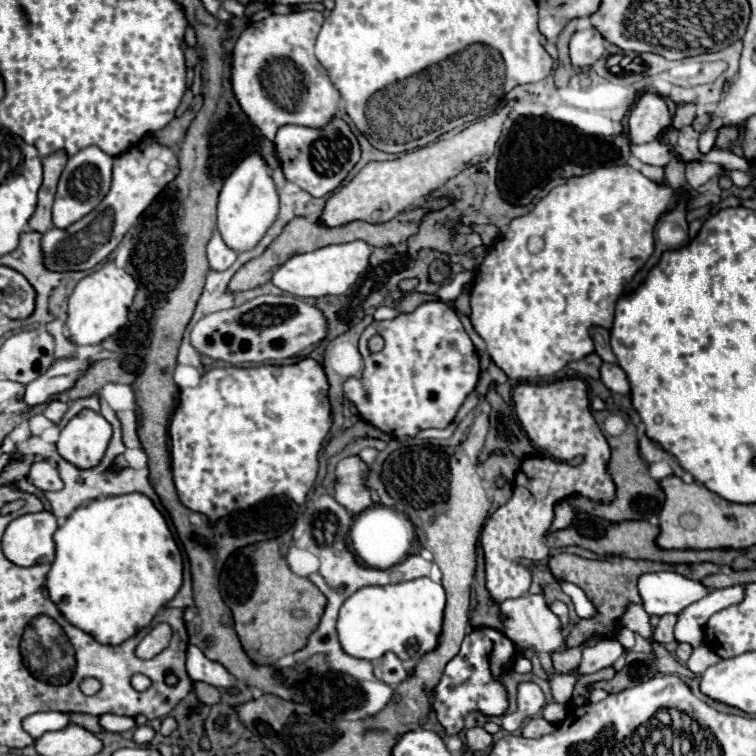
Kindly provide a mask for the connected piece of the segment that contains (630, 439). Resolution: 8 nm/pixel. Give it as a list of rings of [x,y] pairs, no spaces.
[[[633,424],[625,430],[621,438],[607,438],[611,444],[611,462],[609,462],[609,472],[613,476],[613,482],[617,484],[617,496],[609,504],[591,504],[591,514],[609,522],[623,522],[623,520],[653,520],[659,516],[663,502],[665,502],[665,492],[661,490],[659,482],[655,482],[649,476],[647,462],[641,460],[639,456],[639,442],[637,442],[637,430]]]

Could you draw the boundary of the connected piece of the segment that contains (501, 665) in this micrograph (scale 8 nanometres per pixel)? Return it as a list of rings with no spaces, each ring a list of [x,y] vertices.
[[[473,628],[461,646],[461,652],[447,664],[441,682],[433,694],[433,710],[447,734],[459,734],[463,718],[471,710],[479,710],[487,716],[501,716],[507,710],[507,692],[501,684],[501,676],[507,664],[513,662],[515,644],[493,628]]]

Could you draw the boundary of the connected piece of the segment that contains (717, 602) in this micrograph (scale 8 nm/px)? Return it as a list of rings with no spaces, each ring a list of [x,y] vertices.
[[[731,586],[731,588],[721,588],[721,590],[711,590],[707,596],[703,596],[701,600],[693,602],[691,606],[687,606],[685,610],[681,610],[677,614],[677,624],[675,624],[675,640],[677,642],[687,642],[693,648],[701,646],[703,642],[703,628],[707,624],[707,620],[731,606],[743,600],[743,586]]]

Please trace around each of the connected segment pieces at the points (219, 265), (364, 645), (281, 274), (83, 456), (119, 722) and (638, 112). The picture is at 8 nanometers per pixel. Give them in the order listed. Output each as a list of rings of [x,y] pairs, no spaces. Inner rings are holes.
[[[215,232],[207,246],[207,258],[209,258],[209,270],[223,272],[235,262],[237,254],[229,252],[229,248],[225,248],[225,242],[221,240],[221,236],[217,236],[217,232]]]
[[[415,578],[389,586],[367,586],[345,600],[339,612],[337,634],[343,650],[355,658],[377,660],[385,652],[397,654],[401,660],[419,662],[425,654],[439,646],[443,632],[445,590],[431,578]]]
[[[363,240],[323,246],[313,252],[295,254],[273,274],[273,284],[299,298],[319,298],[327,294],[339,296],[345,290],[349,290],[355,284],[355,280],[365,272],[365,268],[369,266],[369,256],[371,256],[371,246]]]
[[[81,410],[61,430],[59,454],[77,468],[97,466],[111,440],[111,424],[93,410]]]
[[[101,716],[99,722],[107,732],[125,732],[135,728],[135,718],[129,716]]]
[[[643,94],[629,112],[629,136],[633,144],[645,144],[657,140],[667,128],[671,128],[669,108],[657,94]]]

